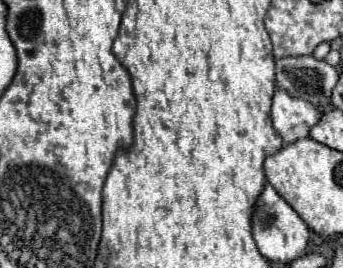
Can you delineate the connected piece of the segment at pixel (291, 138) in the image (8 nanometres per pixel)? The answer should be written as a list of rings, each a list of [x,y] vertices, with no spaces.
[[[276,89],[272,99],[272,123],[286,145],[308,137],[310,127],[314,127],[320,117],[322,111],[318,111],[314,103],[306,103],[304,99],[292,97],[284,89]]]

